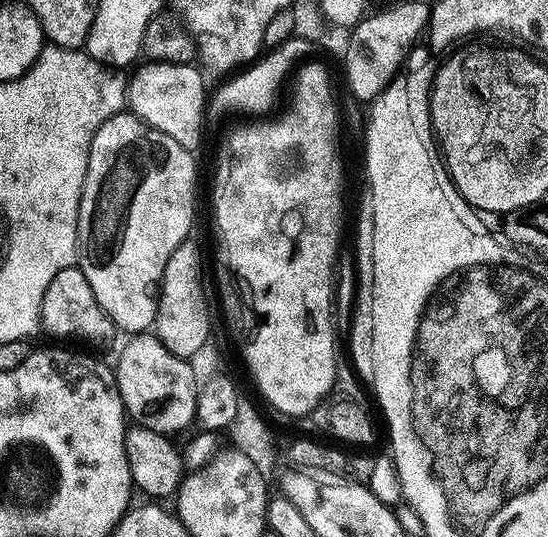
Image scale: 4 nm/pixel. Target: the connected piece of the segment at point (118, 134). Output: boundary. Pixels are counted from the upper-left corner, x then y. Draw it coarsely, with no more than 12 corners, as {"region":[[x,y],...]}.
{"region":[[129,110],[96,130],[78,259],[126,334],[194,224],[195,153]]}

